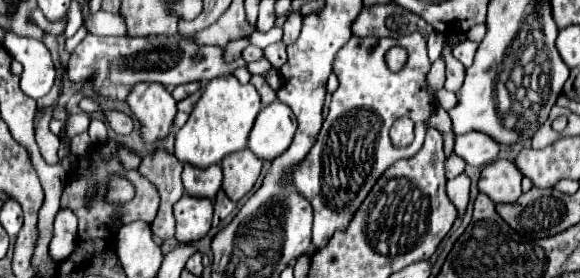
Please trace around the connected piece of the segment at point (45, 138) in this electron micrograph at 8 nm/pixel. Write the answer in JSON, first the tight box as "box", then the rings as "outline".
{"box":[36,115,60,163],"outline":[[[40,115],[36,117],[36,143],[40,147],[40,153],[44,157],[44,161],[50,163],[58,163],[58,147],[60,147],[60,139],[48,129],[48,117]]]}

